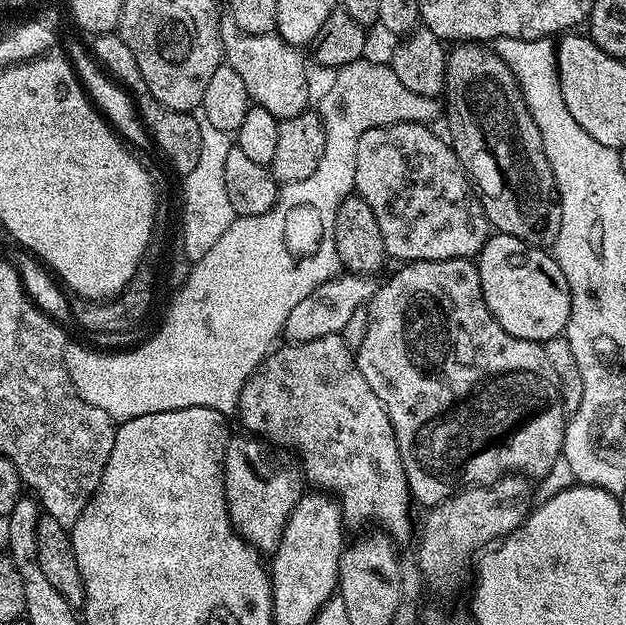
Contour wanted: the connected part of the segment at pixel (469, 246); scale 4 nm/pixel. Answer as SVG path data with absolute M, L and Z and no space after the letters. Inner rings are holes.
M399 121L396 125L383 125L382 127L368 129L366 135L362 135L362 139L358 139L358 159L354 162L355 192L363 201L370 203L370 211L374 211L374 219L378 219L378 231L382 231L382 243L386 247L388 257L391 260L396 260L396 263L441 261L442 259L454 259L455 257L472 259L479 254L480 248L487 243L490 236L488 216L482 207L464 164L458 159L458 155L453 151L451 144L443 136L440 138L432 129L435 128L418 121Z

